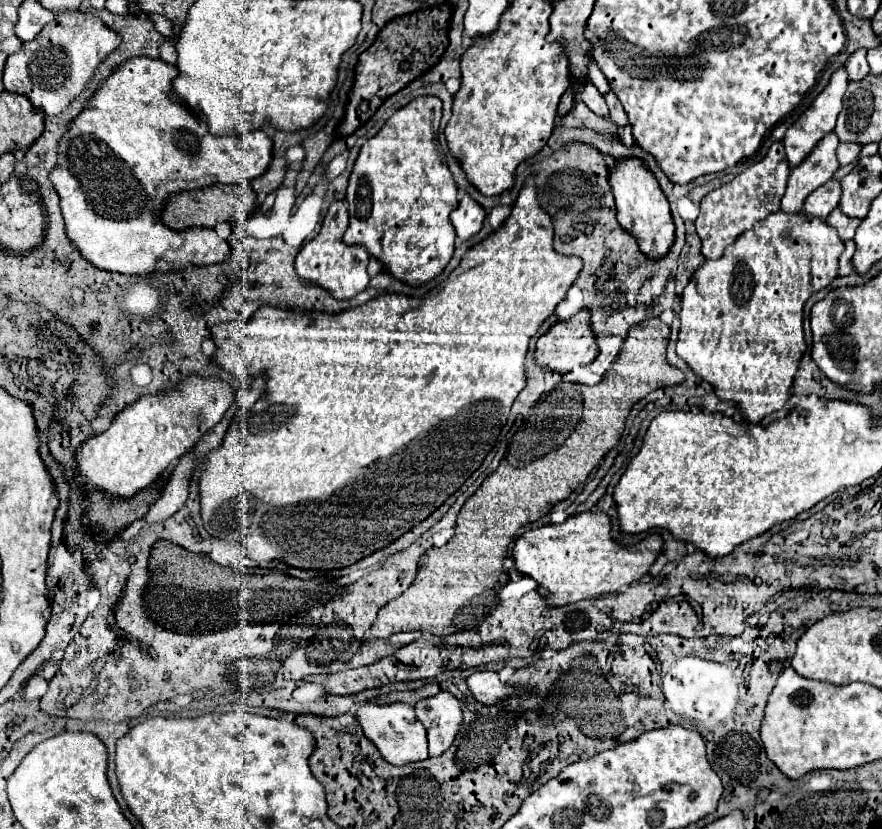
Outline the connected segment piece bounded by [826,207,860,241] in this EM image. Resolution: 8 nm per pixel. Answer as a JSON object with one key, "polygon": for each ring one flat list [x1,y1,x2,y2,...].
{"polygon":[[838,207,828,215,826,223,838,231,838,235,840,235,842,241,850,241,850,239,854,239,856,227,860,225,860,221,852,221,850,217,844,217,844,215,840,213]]}

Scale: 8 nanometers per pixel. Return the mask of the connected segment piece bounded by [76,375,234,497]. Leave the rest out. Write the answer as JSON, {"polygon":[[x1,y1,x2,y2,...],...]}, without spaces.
{"polygon":[[196,375,186,377,182,385,176,387,176,393,168,393,168,397,146,395,128,409,120,411,104,433,80,445,80,451,76,453,78,475,86,485,96,487,106,497,132,497,136,491,148,487,162,471,166,471,182,455,186,455,190,447,222,419,232,401,234,401,234,389,230,383,220,379,202,379]]}

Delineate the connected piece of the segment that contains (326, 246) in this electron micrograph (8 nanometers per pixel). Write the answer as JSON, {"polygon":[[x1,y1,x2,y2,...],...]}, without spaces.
{"polygon":[[334,201,324,215,320,233,312,241,302,245,302,249,294,261,294,269,296,269,296,275,300,277,300,281,318,285,318,287,326,289,334,299,340,299,340,301,352,299,356,293,364,291,370,281,370,277,366,273,366,265,368,265,370,257,364,251,364,247,348,247,342,243,342,235,346,229,348,229,348,209,346,209,344,201]]}

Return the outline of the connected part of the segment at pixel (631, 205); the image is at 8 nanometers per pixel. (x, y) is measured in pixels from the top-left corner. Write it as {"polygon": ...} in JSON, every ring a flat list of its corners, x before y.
{"polygon":[[624,159,616,163,614,171,610,171,610,185,616,199,618,223,636,239,640,253,644,253,652,261,666,257,670,253,670,247,674,245,674,221,670,215,668,199,662,193,654,175,646,171,642,161]]}

